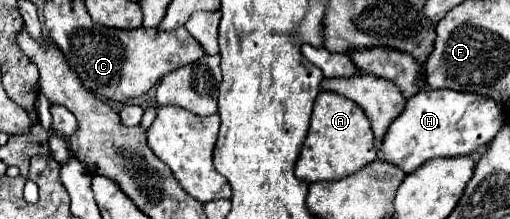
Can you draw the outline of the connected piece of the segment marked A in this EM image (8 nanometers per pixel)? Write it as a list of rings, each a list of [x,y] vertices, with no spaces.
[[[321,91],[315,99],[311,127],[303,143],[303,151],[297,159],[295,175],[307,183],[335,181],[357,173],[375,159],[377,159],[375,137],[365,111],[343,95]]]

